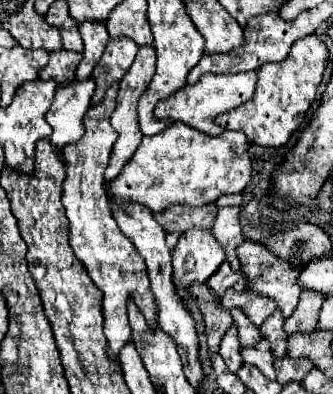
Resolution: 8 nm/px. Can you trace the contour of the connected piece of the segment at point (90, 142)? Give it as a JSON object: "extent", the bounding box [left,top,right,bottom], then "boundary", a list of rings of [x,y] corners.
{"extent":[63,84,157,360],"boundary":[[[111,84],[105,98],[91,106],[87,116],[83,118],[85,134],[79,142],[63,146],[63,158],[67,162],[67,178],[63,182],[63,206],[67,210],[67,218],[71,222],[69,244],[75,250],[75,256],[83,262],[93,284],[103,292],[103,316],[105,316],[105,336],[109,340],[109,350],[115,360],[119,360],[121,348],[131,340],[131,326],[127,320],[127,302],[133,300],[141,314],[147,320],[149,328],[157,328],[157,304],[153,300],[145,262],[131,244],[127,236],[121,234],[117,222],[113,220],[107,194],[105,194],[105,178],[103,172],[109,164],[111,146],[117,140],[117,132],[109,124],[109,116],[115,110],[117,100],[117,84]]]}

